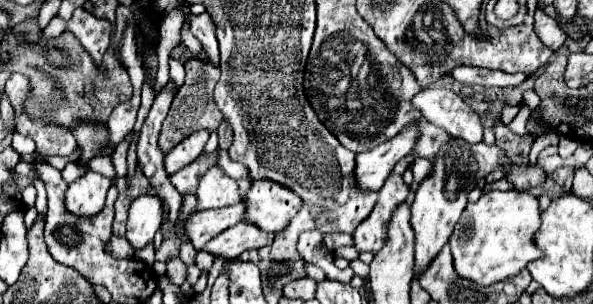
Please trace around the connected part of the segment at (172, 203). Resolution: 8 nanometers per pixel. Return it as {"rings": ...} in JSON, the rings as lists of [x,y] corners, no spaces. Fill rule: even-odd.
{"rings":[[[170,79],[168,85],[162,89],[162,93],[156,95],[154,105],[152,105],[152,109],[150,109],[150,113],[148,113],[148,117],[146,117],[144,125],[142,125],[142,129],[140,129],[140,137],[138,137],[138,145],[136,145],[138,163],[140,163],[142,173],[146,175],[146,179],[148,179],[150,185],[152,185],[152,189],[162,197],[162,201],[164,201],[166,207],[168,207],[168,219],[164,221],[164,225],[166,225],[168,229],[174,229],[174,225],[176,225],[176,215],[178,215],[178,209],[180,209],[180,205],[182,205],[182,195],[176,193],[176,187],[172,187],[172,183],[170,183],[170,175],[164,171],[164,153],[162,153],[160,147],[158,147],[158,133],[160,133],[162,121],[164,121],[168,109],[170,109],[170,103],[172,103],[172,97],[174,97],[174,95],[176,95],[176,83]]]}

